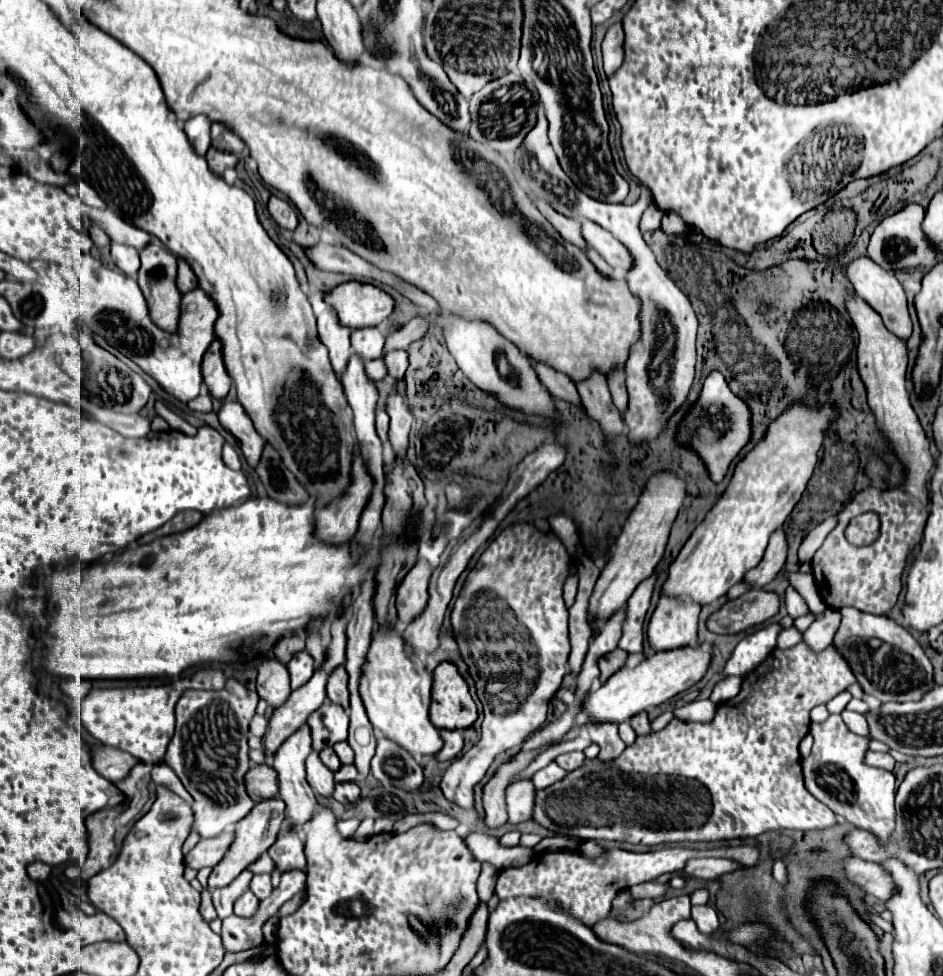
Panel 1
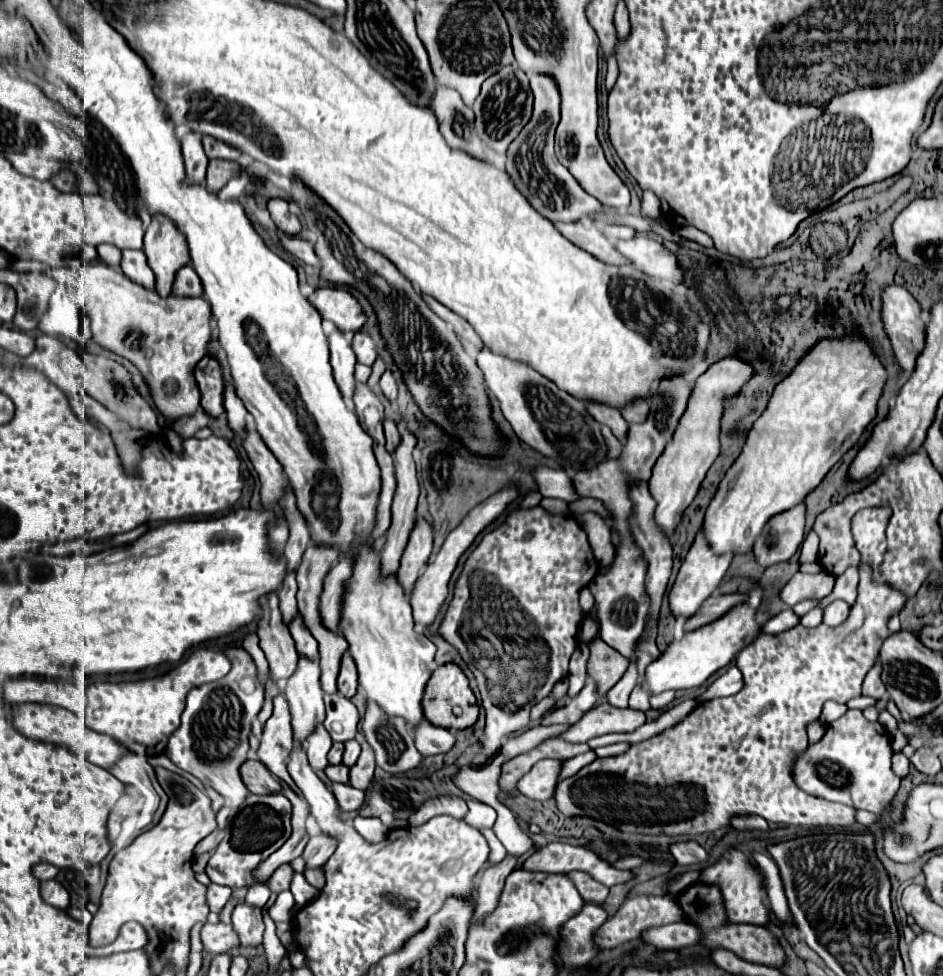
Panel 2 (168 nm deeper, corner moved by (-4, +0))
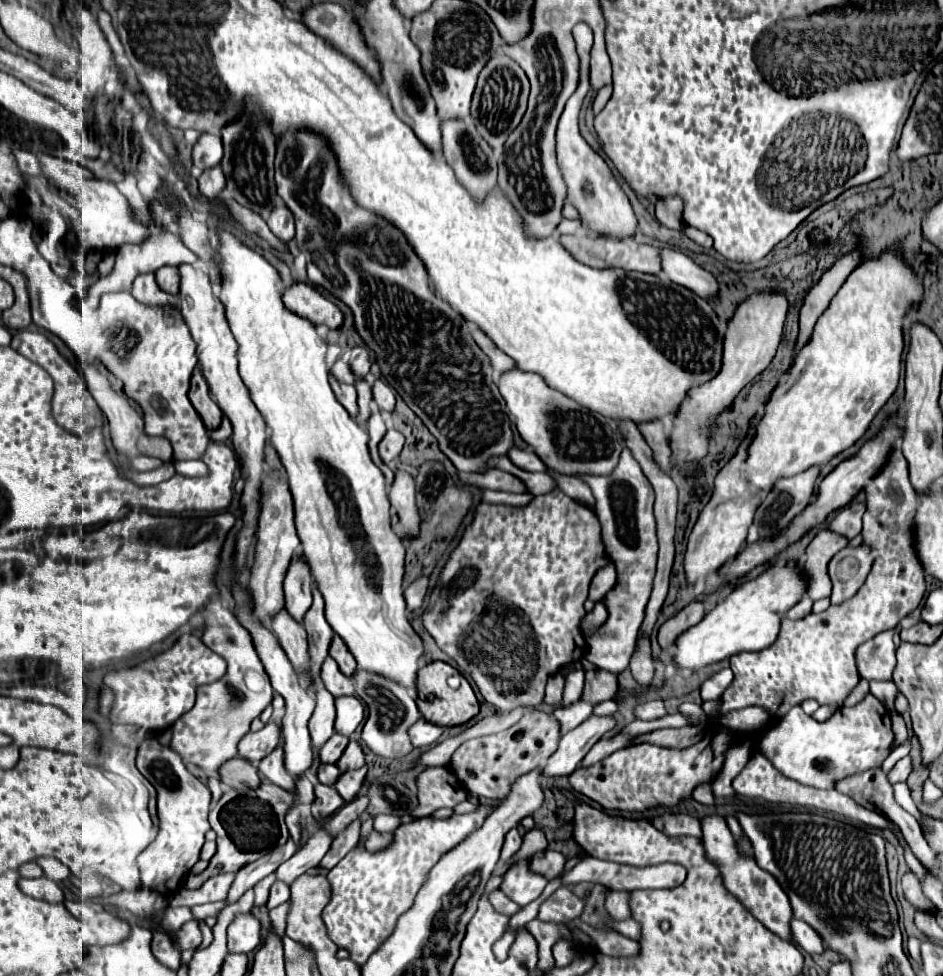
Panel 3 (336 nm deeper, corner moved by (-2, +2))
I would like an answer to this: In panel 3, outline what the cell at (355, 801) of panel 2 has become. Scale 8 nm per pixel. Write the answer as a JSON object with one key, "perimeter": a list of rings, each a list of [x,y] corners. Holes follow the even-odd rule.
{"perimeter":[[[317,784],[315,786],[315,800],[311,804],[311,814],[315,820],[325,820],[325,818],[333,816],[343,804],[345,802],[337,794],[337,790],[333,790],[333,786]]]}

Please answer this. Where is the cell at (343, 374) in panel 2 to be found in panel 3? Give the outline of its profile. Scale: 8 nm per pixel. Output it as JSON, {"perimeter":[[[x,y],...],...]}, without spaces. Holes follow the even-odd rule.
{"perimeter":[[[331,376],[331,388],[337,394],[337,400],[341,402],[341,406],[345,406],[345,410],[355,418],[357,416],[357,392],[355,386],[349,384],[339,384],[333,376]]]}

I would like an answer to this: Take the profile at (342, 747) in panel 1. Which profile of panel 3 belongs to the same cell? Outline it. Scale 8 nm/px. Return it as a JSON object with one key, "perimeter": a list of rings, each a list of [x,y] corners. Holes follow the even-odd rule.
{"perimeter":[[[349,742],[349,746],[345,748],[343,756],[337,760],[337,768],[339,772],[349,772],[349,770],[359,770],[361,766],[365,766],[365,758],[363,758],[363,750],[357,742]]]}

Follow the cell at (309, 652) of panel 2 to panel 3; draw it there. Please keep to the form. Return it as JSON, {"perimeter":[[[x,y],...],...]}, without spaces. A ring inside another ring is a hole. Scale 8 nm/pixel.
{"perimeter":[[[295,552],[291,558],[289,570],[283,582],[283,590],[285,590],[285,608],[297,622],[301,622],[301,618],[305,616],[305,612],[313,602],[311,598],[313,578],[301,552]]]}

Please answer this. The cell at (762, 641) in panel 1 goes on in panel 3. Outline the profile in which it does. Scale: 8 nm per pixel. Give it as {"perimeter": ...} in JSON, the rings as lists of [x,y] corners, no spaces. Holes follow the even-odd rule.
{"perimeter":[[[805,596],[799,604],[795,604],[795,606],[787,612],[787,616],[789,616],[789,618],[805,618],[805,616],[811,612],[811,606],[813,606],[813,600],[811,600],[809,596]]]}

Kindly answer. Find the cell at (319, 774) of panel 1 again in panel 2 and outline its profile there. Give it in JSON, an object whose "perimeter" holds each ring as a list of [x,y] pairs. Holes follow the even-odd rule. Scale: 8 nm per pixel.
{"perimeter":[[[319,726],[319,730],[315,730],[311,734],[311,740],[307,740],[307,760],[309,760],[309,766],[315,770],[315,772],[321,772],[329,766],[327,762],[327,752],[331,748],[331,738],[327,736],[327,730],[323,726]]]}

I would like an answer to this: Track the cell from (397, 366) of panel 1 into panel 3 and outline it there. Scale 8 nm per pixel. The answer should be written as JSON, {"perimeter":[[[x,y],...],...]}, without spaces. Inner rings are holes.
{"perimeter":[[[375,380],[371,392],[373,392],[373,400],[375,400],[375,404],[377,404],[377,408],[381,412],[393,412],[393,408],[395,408],[395,396],[393,396],[391,386],[387,386],[381,380]]]}

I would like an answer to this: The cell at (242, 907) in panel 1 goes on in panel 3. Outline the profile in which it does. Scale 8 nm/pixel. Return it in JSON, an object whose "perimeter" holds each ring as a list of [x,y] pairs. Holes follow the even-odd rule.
{"perimeter":[[[239,914],[227,928],[227,948],[235,954],[249,954],[261,944],[259,920],[251,914]]]}

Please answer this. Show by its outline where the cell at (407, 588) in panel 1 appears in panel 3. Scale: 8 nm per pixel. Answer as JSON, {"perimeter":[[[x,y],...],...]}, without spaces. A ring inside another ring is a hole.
{"perimeter":[[[395,468],[395,480],[389,490],[389,500],[403,522],[403,532],[407,536],[417,534],[419,518],[417,518],[417,506],[415,506],[415,480],[409,472]]]}

